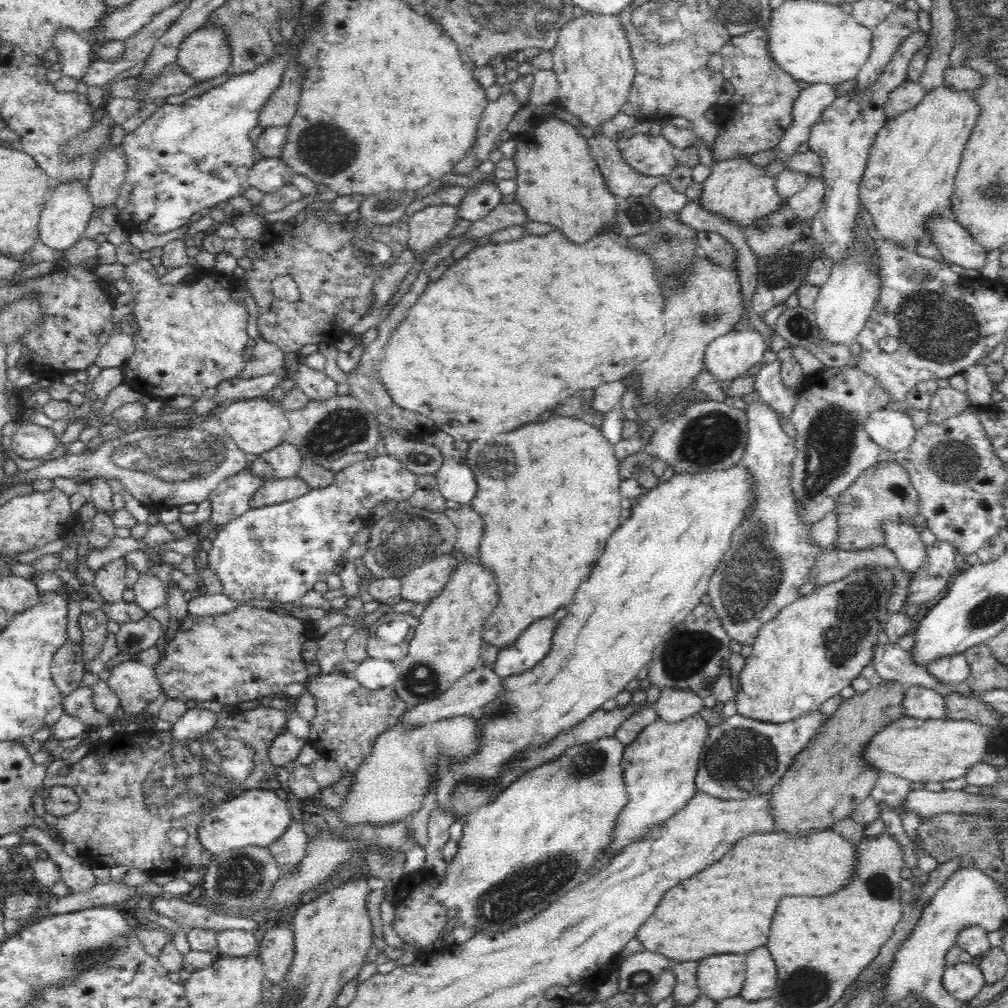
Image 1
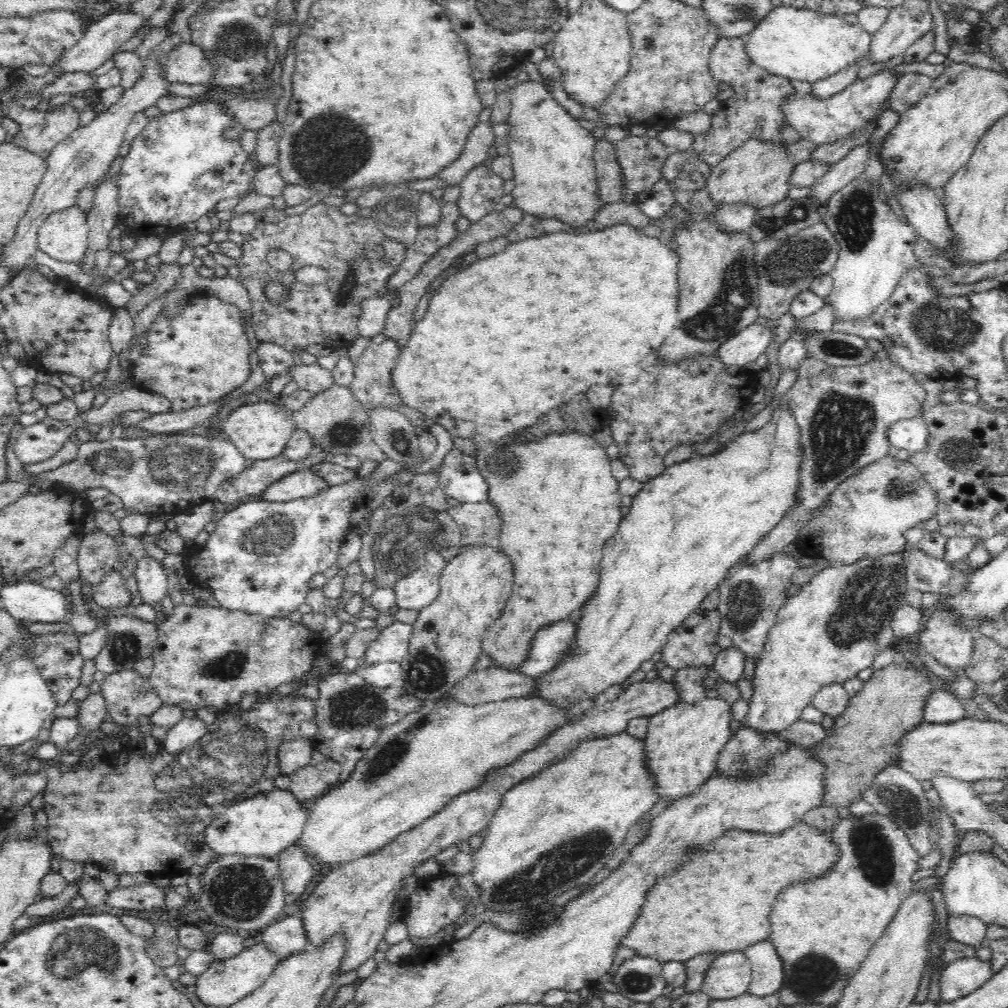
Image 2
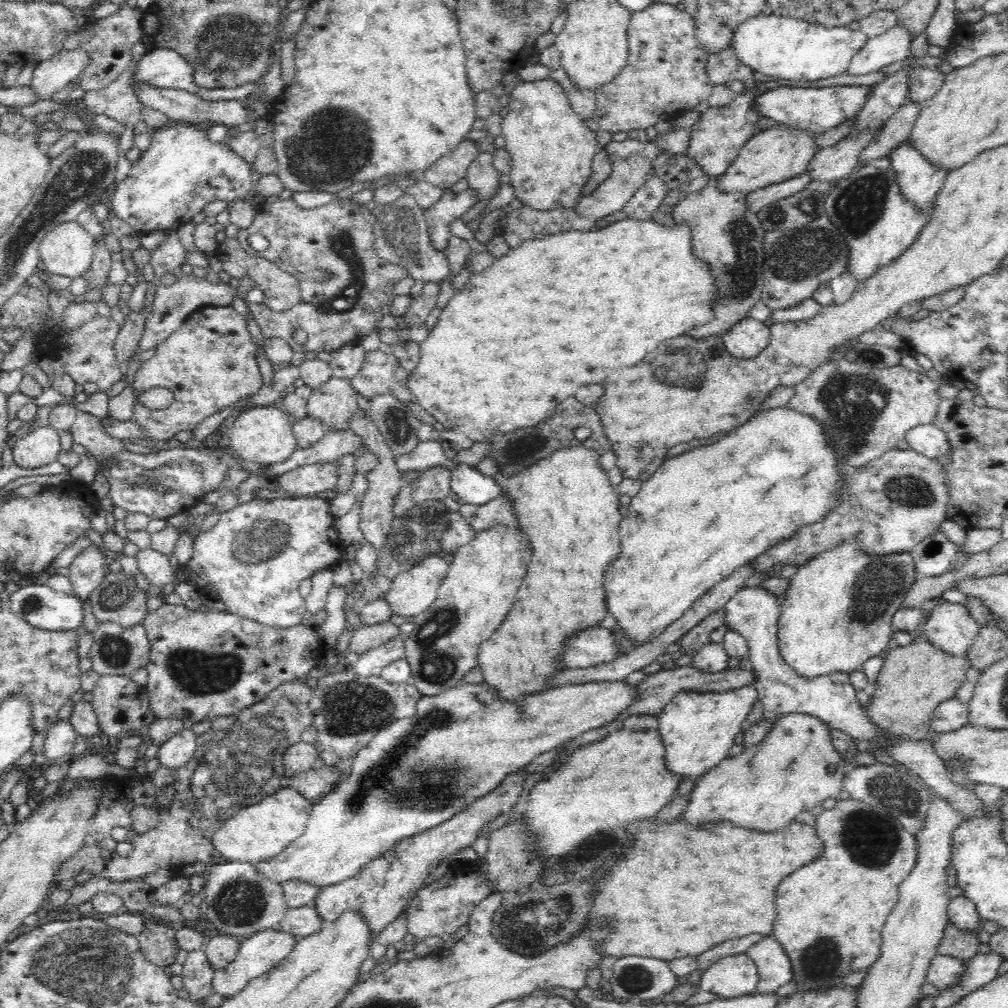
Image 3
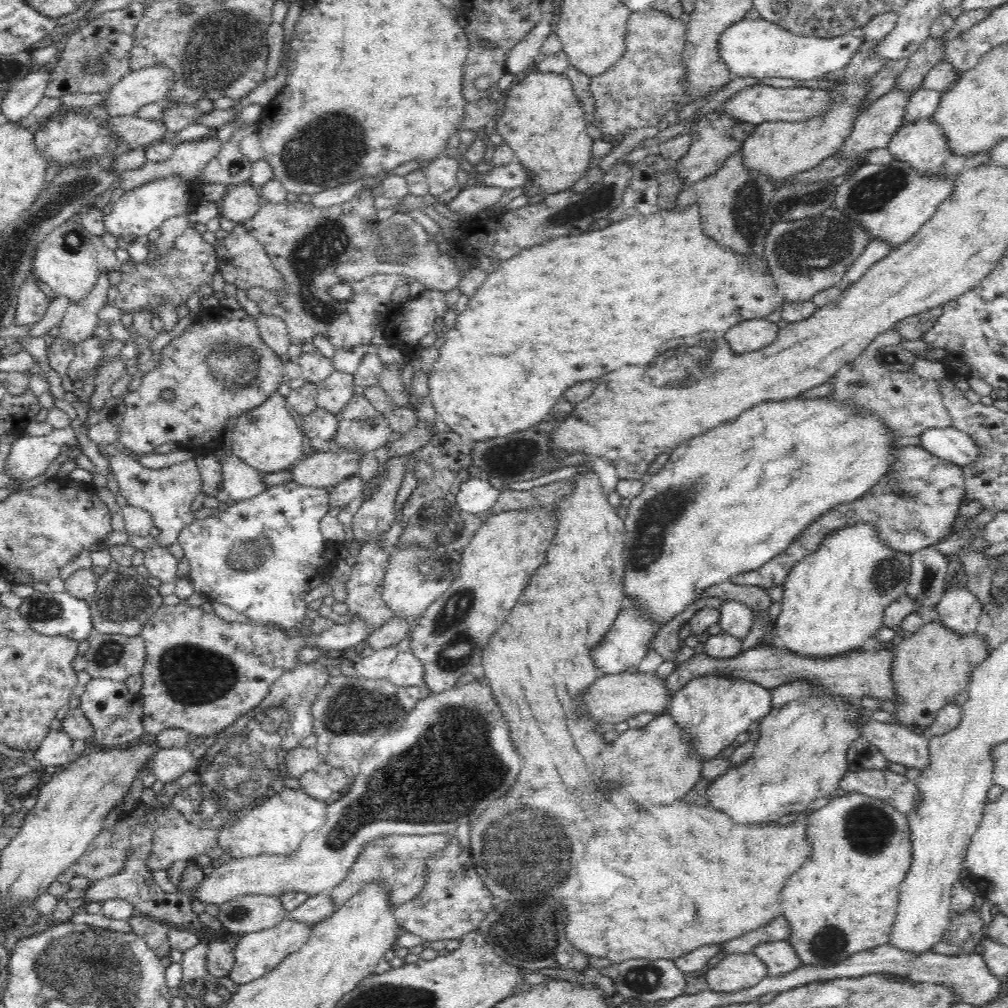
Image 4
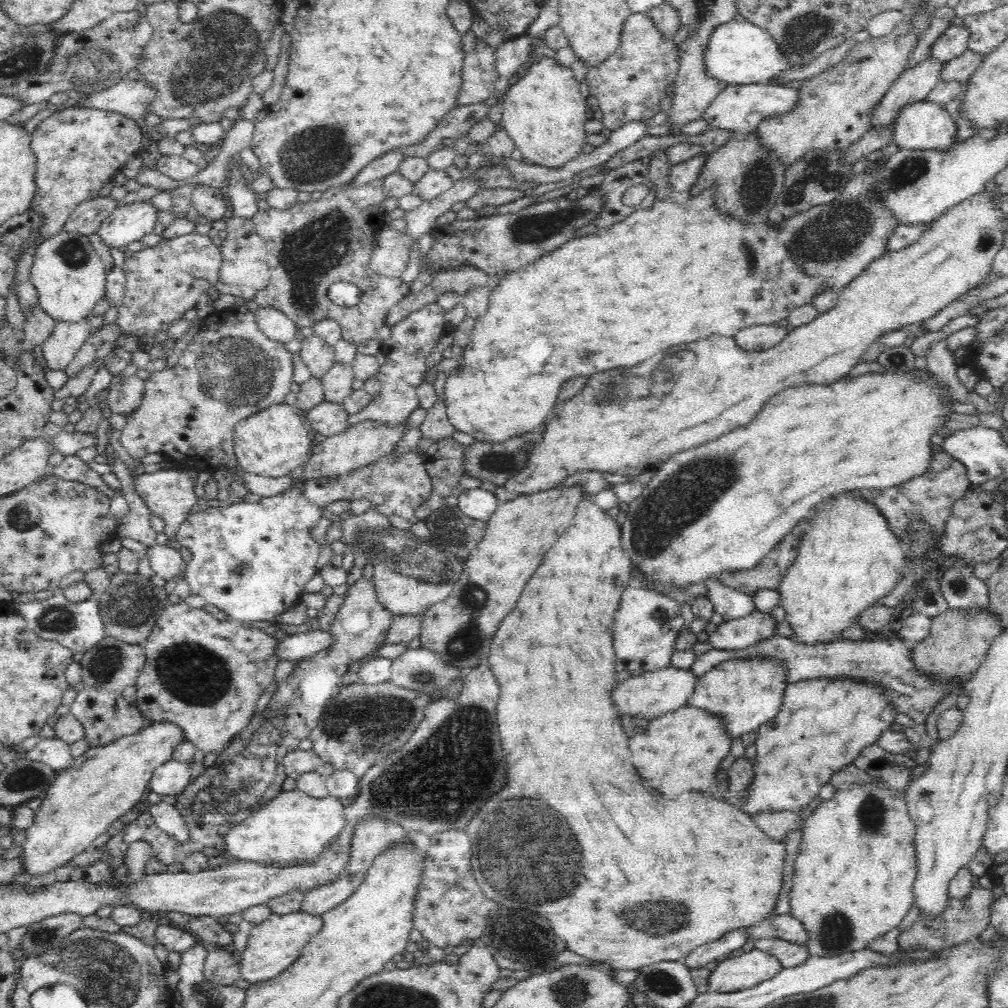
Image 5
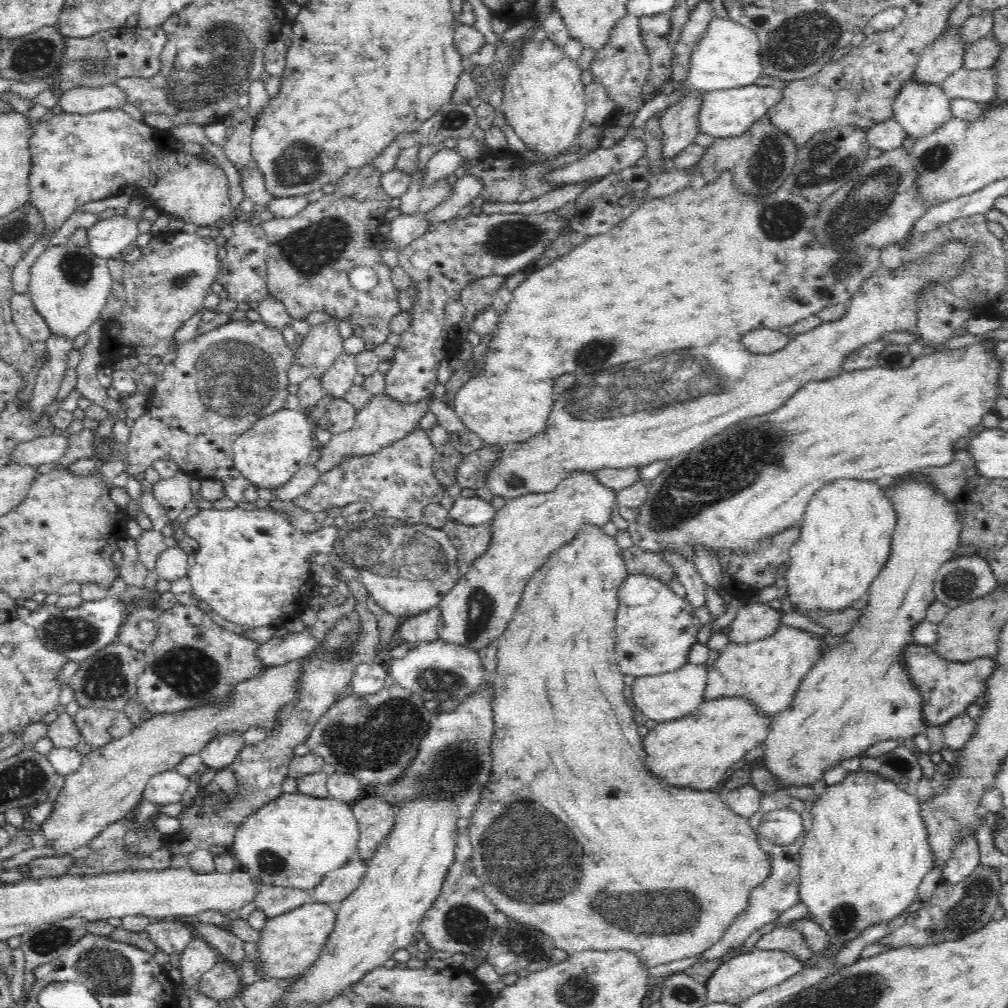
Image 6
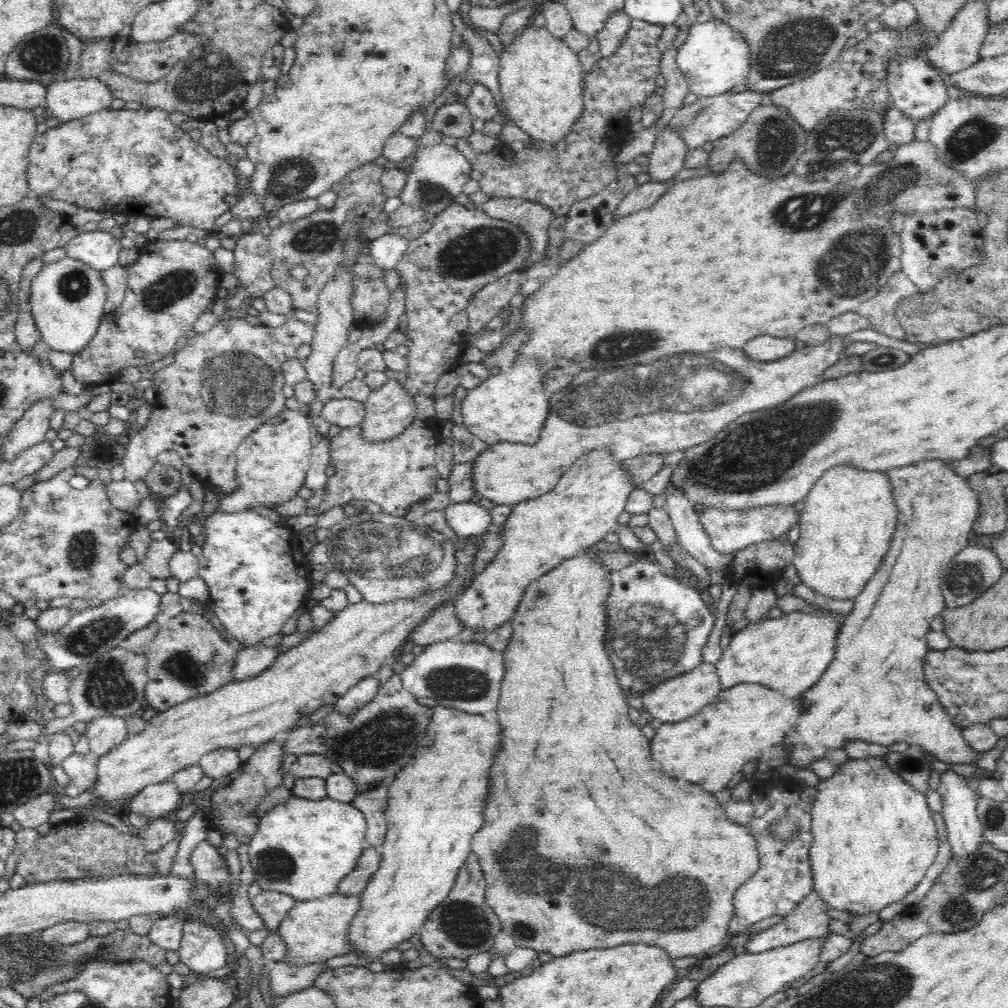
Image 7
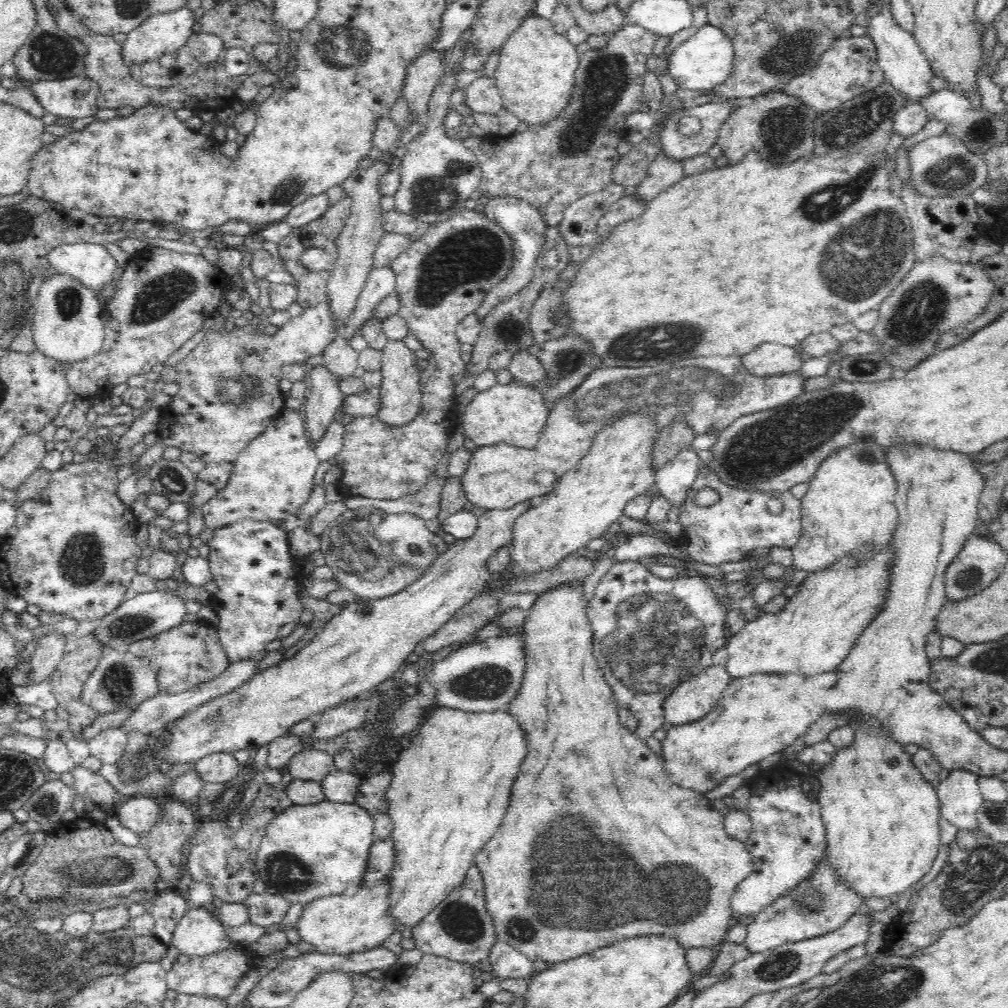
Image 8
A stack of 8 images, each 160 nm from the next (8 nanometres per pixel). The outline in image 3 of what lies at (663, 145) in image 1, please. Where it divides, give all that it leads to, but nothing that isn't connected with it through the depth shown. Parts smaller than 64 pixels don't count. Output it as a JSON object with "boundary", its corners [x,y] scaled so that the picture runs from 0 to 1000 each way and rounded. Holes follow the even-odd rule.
{"boundary":[[[626,137],[617,141],[607,139],[600,145],[600,148],[608,161],[607,173],[593,188],[589,189],[589,192],[577,194],[571,206],[537,209],[519,203],[514,208],[502,213],[504,214],[504,222],[499,226],[496,233],[500,235],[507,246],[513,246],[521,238],[540,236],[544,233],[564,229],[579,230],[585,228],[597,216],[618,208],[627,200],[627,196],[631,194],[631,189],[639,185],[642,177],[647,175],[651,156],[659,151],[650,141],[643,139],[637,141]]]}

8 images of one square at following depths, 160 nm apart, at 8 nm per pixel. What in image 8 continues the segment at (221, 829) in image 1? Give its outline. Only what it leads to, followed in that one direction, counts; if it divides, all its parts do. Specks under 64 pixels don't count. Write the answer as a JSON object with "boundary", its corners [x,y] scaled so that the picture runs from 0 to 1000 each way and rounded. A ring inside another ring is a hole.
{"boundary":[[[321,794],[314,798],[306,798],[303,800],[291,799],[287,801],[281,808],[278,808],[275,812],[272,812],[264,823],[264,829],[260,831],[258,837],[258,843],[255,845],[254,858],[256,858],[256,871],[258,871],[264,881],[264,885],[268,887],[278,888],[283,891],[288,897],[299,897],[305,898],[308,895],[312,895],[319,890],[324,890],[330,887],[339,887],[341,883],[350,883],[361,878],[361,867],[365,861],[365,849],[367,849],[367,841],[373,833],[371,827],[371,812],[369,808],[362,804],[355,798],[342,798],[342,797],[331,797]]]}

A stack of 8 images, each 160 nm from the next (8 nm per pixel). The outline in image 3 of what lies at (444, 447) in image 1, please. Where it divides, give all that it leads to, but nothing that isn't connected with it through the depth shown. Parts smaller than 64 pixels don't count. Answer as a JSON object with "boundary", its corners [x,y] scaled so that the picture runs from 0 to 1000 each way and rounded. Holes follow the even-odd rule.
{"boundary":[[[454,459],[445,469],[446,484],[458,499],[476,501],[498,491],[498,485],[492,481],[492,477],[487,477],[472,463]]]}

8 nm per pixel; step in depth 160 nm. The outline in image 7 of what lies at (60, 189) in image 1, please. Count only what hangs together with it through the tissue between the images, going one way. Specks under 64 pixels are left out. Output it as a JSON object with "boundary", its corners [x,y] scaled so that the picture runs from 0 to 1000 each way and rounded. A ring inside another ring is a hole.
{"boundary":[[[67,253],[44,262],[30,279],[33,317],[45,342],[60,349],[78,350],[88,342],[103,315],[106,284],[100,270]]]}

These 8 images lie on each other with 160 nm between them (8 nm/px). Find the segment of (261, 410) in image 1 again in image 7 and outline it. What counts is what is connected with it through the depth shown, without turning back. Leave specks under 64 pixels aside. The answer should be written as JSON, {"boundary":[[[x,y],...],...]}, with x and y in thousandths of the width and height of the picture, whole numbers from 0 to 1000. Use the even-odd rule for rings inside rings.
{"boundary":[[[284,405],[254,425],[234,445],[235,485],[230,493],[221,495],[216,505],[220,509],[237,509],[249,501],[271,504],[292,494],[308,465],[312,429],[309,413]]]}

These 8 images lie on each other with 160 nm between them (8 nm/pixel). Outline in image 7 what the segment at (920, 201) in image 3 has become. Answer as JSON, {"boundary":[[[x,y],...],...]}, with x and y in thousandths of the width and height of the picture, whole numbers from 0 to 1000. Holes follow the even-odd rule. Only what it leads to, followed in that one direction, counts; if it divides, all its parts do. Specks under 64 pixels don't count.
{"boundary":[[[891,55],[883,60],[880,69],[880,86],[882,87],[885,105],[909,121],[923,119],[930,109],[941,98],[938,77],[920,63],[914,55]]]}

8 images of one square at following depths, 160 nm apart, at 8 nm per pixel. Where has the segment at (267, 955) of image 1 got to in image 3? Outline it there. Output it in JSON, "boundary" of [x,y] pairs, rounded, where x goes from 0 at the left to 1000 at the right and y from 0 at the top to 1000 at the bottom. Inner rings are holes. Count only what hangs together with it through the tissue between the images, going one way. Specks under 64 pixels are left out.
{"boundary":[[[304,897],[298,901],[287,901],[282,913],[274,917],[272,922],[292,928],[296,933],[315,925],[320,918],[321,914],[313,902],[309,897]]]}

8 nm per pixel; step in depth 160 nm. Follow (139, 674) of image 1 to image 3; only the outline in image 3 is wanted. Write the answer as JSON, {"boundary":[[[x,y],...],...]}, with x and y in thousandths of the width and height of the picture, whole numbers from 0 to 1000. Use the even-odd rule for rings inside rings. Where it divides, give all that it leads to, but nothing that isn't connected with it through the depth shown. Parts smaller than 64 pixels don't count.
{"boundary":[[[101,670],[91,685],[91,699],[97,711],[99,726],[105,731],[124,730],[133,723],[149,720],[154,714],[145,681],[139,681],[127,670]]]}

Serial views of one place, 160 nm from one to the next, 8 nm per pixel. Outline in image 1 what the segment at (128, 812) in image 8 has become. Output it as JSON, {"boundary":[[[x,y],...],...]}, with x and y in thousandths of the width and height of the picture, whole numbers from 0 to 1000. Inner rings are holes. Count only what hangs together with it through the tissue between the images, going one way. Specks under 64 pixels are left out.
{"boundary":[[[190,702],[172,718],[173,733],[186,735],[209,726],[215,718],[215,708],[204,702]]]}

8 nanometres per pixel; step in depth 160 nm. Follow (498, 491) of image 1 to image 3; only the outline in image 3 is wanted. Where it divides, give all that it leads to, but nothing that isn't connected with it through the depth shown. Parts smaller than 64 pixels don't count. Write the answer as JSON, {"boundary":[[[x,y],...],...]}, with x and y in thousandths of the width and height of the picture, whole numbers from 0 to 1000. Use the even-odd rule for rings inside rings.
{"boundary":[[[558,442],[554,446],[550,446],[548,450],[544,452],[538,452],[537,456],[534,456],[530,461],[520,464],[517,468],[512,470],[500,470],[500,467],[495,467],[488,472],[487,477],[492,477],[492,481],[498,485],[498,491],[502,491],[506,497],[508,497],[508,509],[512,511],[512,524],[516,525],[520,529],[520,533],[526,536],[526,542],[528,542],[528,558],[524,560],[524,567],[518,575],[518,581],[514,585],[514,591],[512,591],[512,597],[508,601],[508,605],[504,607],[502,615],[496,619],[496,623],[480,636],[480,639],[476,640],[474,660],[478,662],[479,673],[481,678],[493,685],[493,687],[500,691],[501,694],[514,697],[518,699],[521,696],[521,689],[537,687],[541,685],[541,676],[543,672],[548,672],[550,667],[556,667],[548,657],[552,655],[552,651],[558,647],[556,645],[556,639],[571,629],[573,625],[579,625],[579,623],[587,623],[591,621],[591,617],[599,615],[603,609],[601,609],[601,587],[599,587],[599,581],[597,581],[597,563],[607,558],[607,554],[611,554],[611,550],[615,550],[615,532],[613,532],[613,520],[617,516],[618,512],[615,509],[614,489],[611,487],[611,483],[605,479],[603,471],[597,461],[595,461],[596,450],[588,444],[582,442]]]}

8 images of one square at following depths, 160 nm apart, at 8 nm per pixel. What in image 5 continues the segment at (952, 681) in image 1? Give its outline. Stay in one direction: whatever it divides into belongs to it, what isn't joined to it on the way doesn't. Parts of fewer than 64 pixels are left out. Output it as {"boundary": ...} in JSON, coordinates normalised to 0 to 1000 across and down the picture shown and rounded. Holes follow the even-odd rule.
{"boundary":[[[948,561],[938,568],[933,568],[933,581],[938,594],[940,604],[947,606],[975,606],[981,599],[979,577],[966,572],[964,562]]]}

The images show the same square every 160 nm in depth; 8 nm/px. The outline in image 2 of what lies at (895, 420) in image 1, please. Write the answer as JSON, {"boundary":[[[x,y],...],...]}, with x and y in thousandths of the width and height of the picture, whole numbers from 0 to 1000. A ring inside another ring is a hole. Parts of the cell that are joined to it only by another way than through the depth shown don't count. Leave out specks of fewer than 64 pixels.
{"boundary":[[[915,413],[889,417],[881,423],[881,439],[887,444],[896,444],[902,448],[909,448],[919,444],[921,426]]]}

